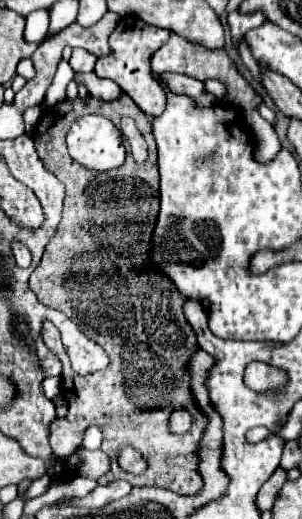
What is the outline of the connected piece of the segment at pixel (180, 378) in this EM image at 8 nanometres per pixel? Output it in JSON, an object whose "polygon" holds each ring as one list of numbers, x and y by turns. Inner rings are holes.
{"polygon":[[121,93,113,101,101,101,91,95,87,99,75,97,45,111,33,133,33,141,45,167,65,185,67,193,59,229,49,241,41,263,31,273,29,287,43,305,59,309,79,323,81,329,111,355,107,369,79,377,63,353,59,333,43,335,45,345,63,363,61,391,69,409,65,417,57,417,49,425,49,445,57,457,65,457,65,433,85,433,87,427,95,425,103,431,101,451,111,459,111,469,101,477,101,485,113,479,125,479,135,487,153,485,179,495,195,495,203,485,197,471,197,445,205,417,199,413,189,391,187,361,197,351,197,339,183,317,183,297,175,285,145,267,149,261,147,243,159,213,159,171,151,121,127,93],[87,113,131,115,149,143,149,159,137,165,131,153,127,153,119,169,105,173,95,173,71,161,65,137,73,121],[175,409,185,409,191,417,199,417,199,425,191,425,185,435,171,435,167,419],[123,445,133,445,147,459,149,467,145,477,131,477,115,463,115,453]]}

